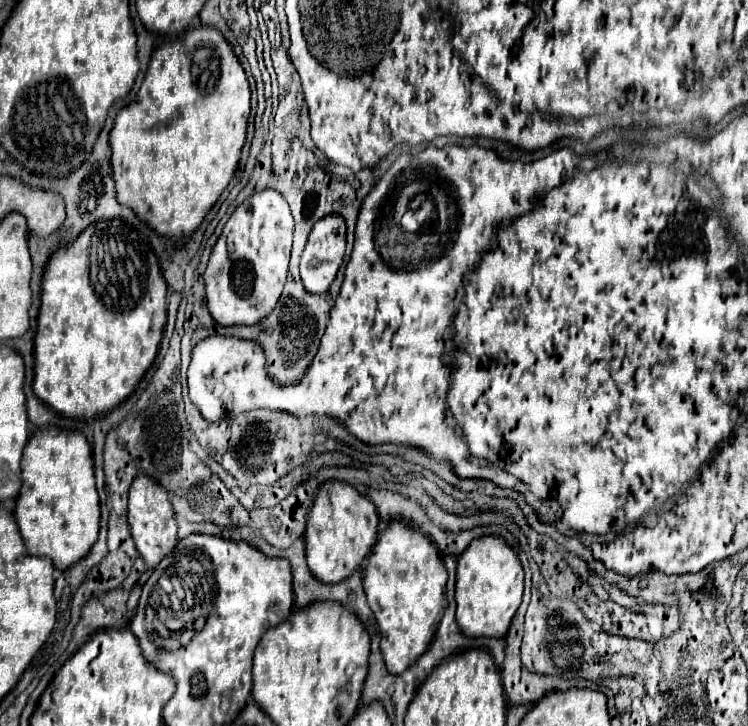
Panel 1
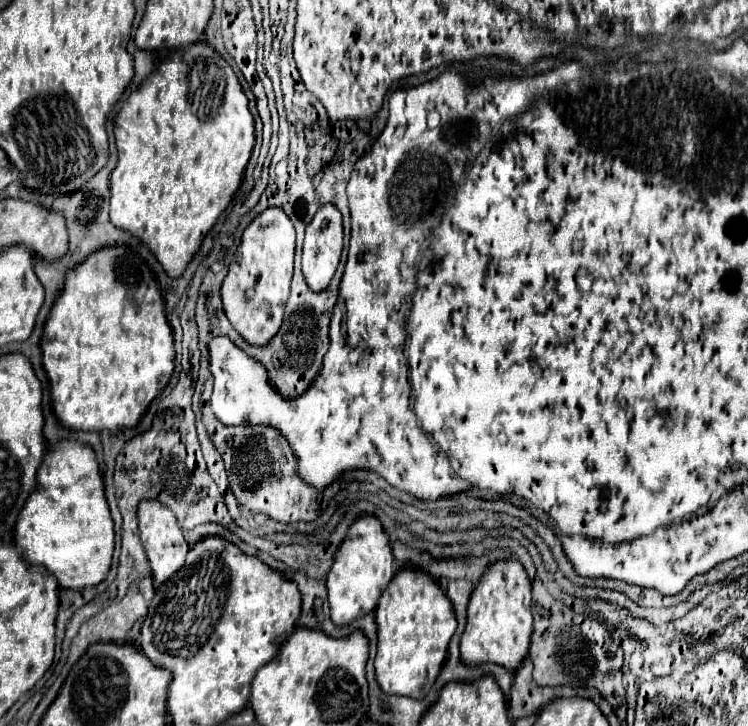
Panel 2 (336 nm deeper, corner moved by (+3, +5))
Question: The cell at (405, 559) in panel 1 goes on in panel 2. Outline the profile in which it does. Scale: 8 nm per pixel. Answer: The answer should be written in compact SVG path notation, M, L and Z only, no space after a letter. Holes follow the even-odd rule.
M401 569L379 597L375 623L379 631L375 657L379 687L389 695L425 697L439 675L447 657L449 639L457 627L453 607L437 579L423 569Z

